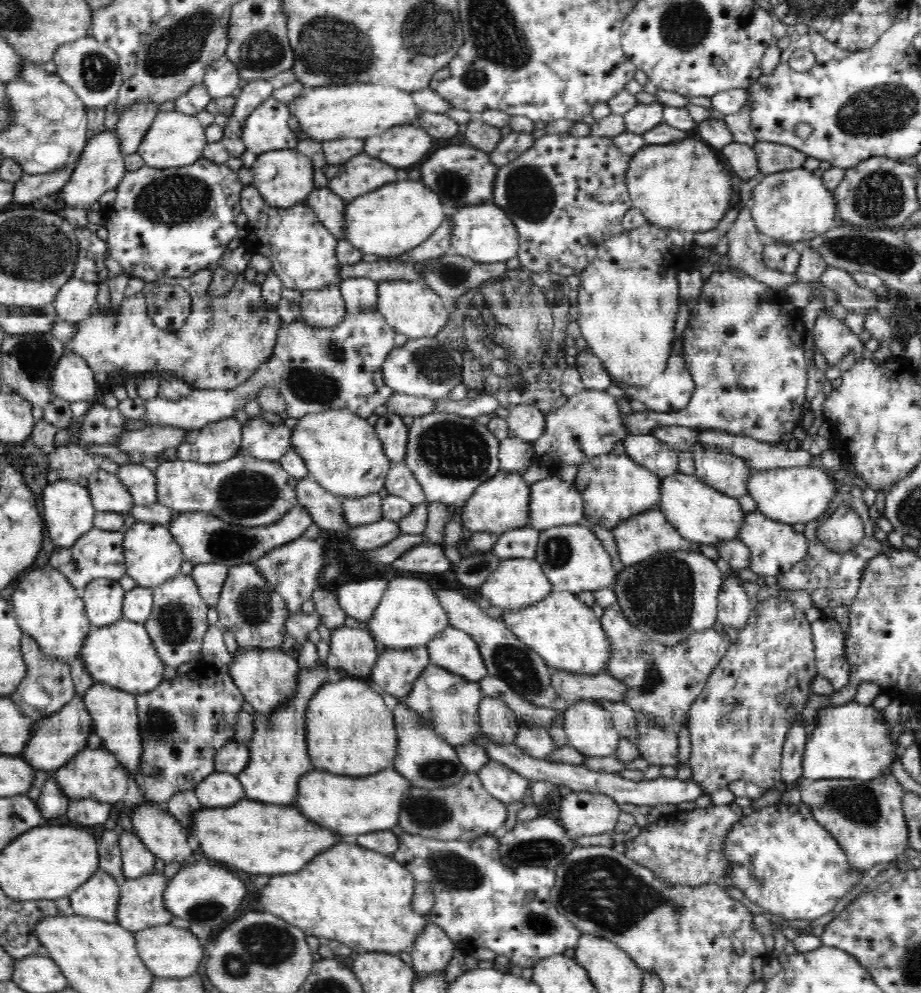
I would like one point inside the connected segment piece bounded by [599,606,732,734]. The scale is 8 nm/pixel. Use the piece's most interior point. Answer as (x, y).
(663, 680)

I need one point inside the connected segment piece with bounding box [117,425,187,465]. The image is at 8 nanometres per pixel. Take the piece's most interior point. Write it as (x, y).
(146, 444)

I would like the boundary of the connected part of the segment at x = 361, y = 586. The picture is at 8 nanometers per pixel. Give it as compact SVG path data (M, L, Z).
M378 577L344 582L337 590L340 608L347 616L365 626L375 614L387 586L388 581Z

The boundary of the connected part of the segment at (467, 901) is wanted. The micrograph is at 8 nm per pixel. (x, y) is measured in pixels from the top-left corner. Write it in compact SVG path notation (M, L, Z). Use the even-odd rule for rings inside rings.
M404 833L398 837L398 850L392 854L392 858L395 862L402 864L413 875L416 883L430 883L435 902L431 910L426 914L428 922L436 924L448 937L451 938L456 944L472 944L472 948L490 948L492 952L496 954L502 954L512 960L515 967L533 968L533 966L543 958L547 956L557 955L563 953L568 948L575 948L579 944L580 938L583 936L581 931L572 925L572 922L567 917L562 916L556 908L552 906L548 898L550 892L555 884L555 870L550 867L531 866L525 865L520 868L507 867L503 864L502 854L499 852L499 836L478 836L474 840L436 840L429 839L420 835L411 835ZM528 892L534 892L537 897L531 902L525 902Z

